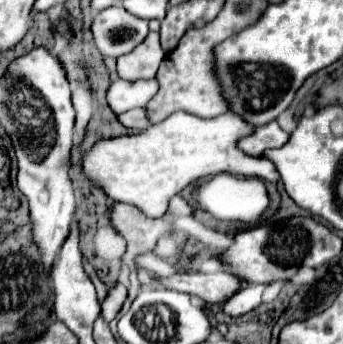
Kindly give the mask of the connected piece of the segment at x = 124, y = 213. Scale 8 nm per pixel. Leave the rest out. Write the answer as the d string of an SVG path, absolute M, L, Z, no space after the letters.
M174 196L174 198L170 200L168 212L166 212L162 218L146 218L146 216L144 216L138 208L134 208L134 206L112 204L112 208L110 208L110 222L112 222L112 226L122 234L122 238L124 238L126 244L128 244L128 246L126 246L126 252L124 252L124 258L122 258L122 262L130 268L128 302L134 300L134 296L138 294L138 288L140 288L140 282L138 282L138 278L136 278L136 264L134 264L134 258L136 258L138 254L142 254L142 252L152 250L154 244L158 242L158 238L170 234L170 230L172 230L172 220L174 220L176 216L190 216L190 214L192 214L192 206L190 206L186 200L182 200L180 196Z

